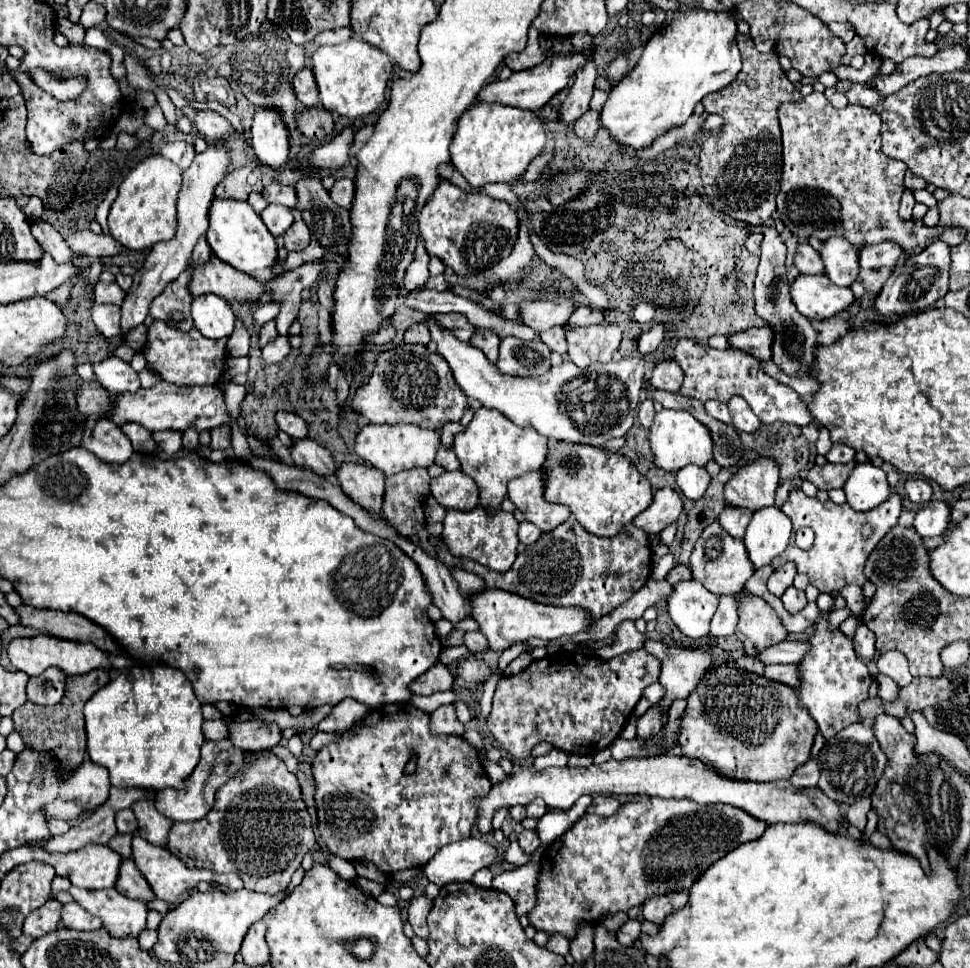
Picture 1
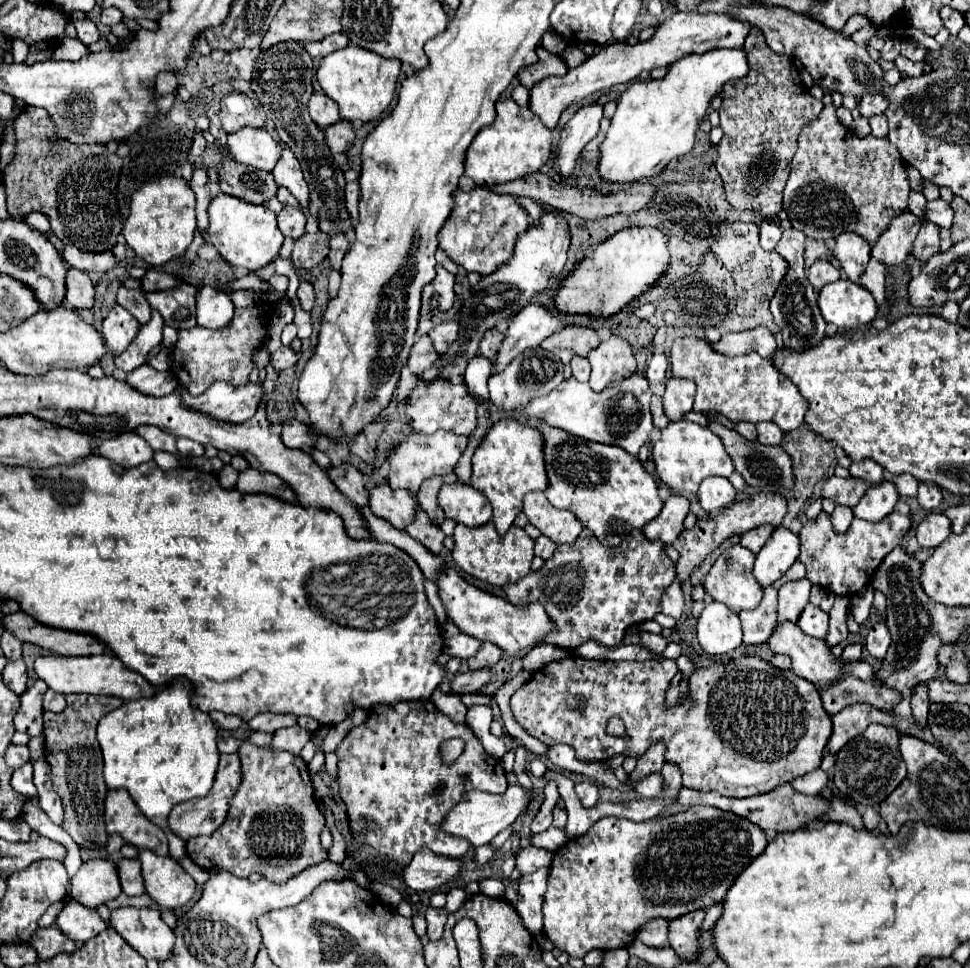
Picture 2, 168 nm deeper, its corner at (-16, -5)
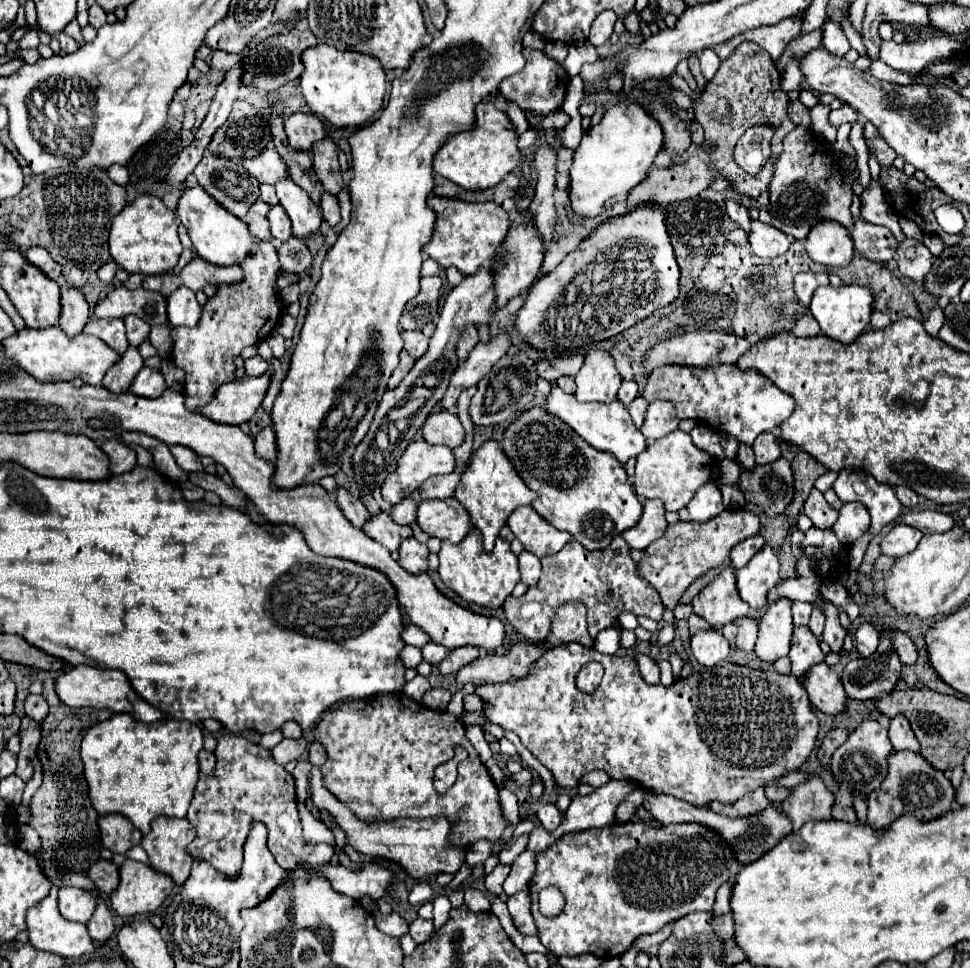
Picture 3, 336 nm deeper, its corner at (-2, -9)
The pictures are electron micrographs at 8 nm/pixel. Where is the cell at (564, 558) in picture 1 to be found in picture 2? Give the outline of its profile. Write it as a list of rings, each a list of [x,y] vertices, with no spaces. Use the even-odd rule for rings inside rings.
[[[584,529],[576,543],[558,545],[552,559],[544,561],[542,569],[530,571],[518,583],[506,583],[502,589],[510,603],[528,605],[528,601],[538,601],[544,605],[546,613],[556,621],[558,627],[556,635],[552,635],[548,643],[564,649],[578,649],[586,641],[598,641],[600,645],[616,647],[628,627],[640,625],[660,611],[660,597],[672,579],[674,563],[666,555],[666,545],[662,541],[648,541],[644,533],[636,529],[618,547],[604,547],[590,529]]]

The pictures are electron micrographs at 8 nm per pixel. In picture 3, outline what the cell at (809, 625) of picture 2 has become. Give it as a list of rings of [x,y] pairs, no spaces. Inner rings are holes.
[[[796,627],[794,629],[794,639],[792,639],[792,649],[790,649],[790,661],[792,661],[792,675],[802,681],[808,671],[824,663],[824,653],[820,651],[818,639],[810,633],[808,627]]]

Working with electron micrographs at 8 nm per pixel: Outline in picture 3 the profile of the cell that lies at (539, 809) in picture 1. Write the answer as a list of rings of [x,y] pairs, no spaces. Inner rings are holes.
[[[552,803],[540,805],[540,809],[536,811],[536,815],[538,815],[542,827],[548,827],[548,831],[554,831],[554,827],[558,827],[558,823],[562,821],[562,813]]]

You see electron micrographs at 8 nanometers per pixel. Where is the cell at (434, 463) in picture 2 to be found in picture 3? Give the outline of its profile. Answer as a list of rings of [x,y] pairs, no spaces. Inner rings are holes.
[[[412,441],[398,461],[398,471],[386,477],[382,497],[386,503],[396,505],[414,493],[426,479],[434,475],[452,473],[456,459],[450,447],[430,445],[426,441]]]

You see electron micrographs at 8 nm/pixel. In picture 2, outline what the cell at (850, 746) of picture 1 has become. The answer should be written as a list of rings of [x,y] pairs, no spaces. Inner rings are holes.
[[[868,725],[868,729],[850,739],[838,753],[834,765],[834,785],[838,793],[854,805],[878,807],[906,777],[906,763],[898,751],[898,729]]]

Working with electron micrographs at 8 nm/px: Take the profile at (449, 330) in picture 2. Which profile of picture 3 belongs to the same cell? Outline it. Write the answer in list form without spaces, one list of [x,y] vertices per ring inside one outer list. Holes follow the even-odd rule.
[[[402,331],[400,335],[404,339],[404,351],[412,359],[420,359],[426,353],[426,349],[428,349],[428,337],[422,331]]]

